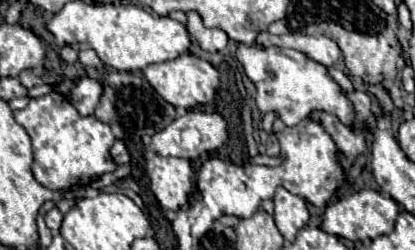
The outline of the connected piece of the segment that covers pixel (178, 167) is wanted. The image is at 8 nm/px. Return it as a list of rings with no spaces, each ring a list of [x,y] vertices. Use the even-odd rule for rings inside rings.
[[[153,155],[147,161],[147,177],[163,211],[179,211],[191,191],[191,165],[187,159]]]

